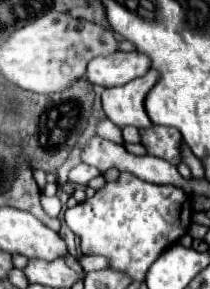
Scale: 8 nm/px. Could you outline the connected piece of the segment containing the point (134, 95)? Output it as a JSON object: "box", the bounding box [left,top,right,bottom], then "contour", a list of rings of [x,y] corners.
{"box":[102,69,160,129],"contour":[[[150,69],[140,79],[134,79],[120,87],[104,89],[102,105],[108,119],[118,127],[128,127],[128,125],[138,129],[152,127],[152,121],[144,111],[144,99],[148,91],[158,83],[158,77],[160,73],[156,69]]]}

